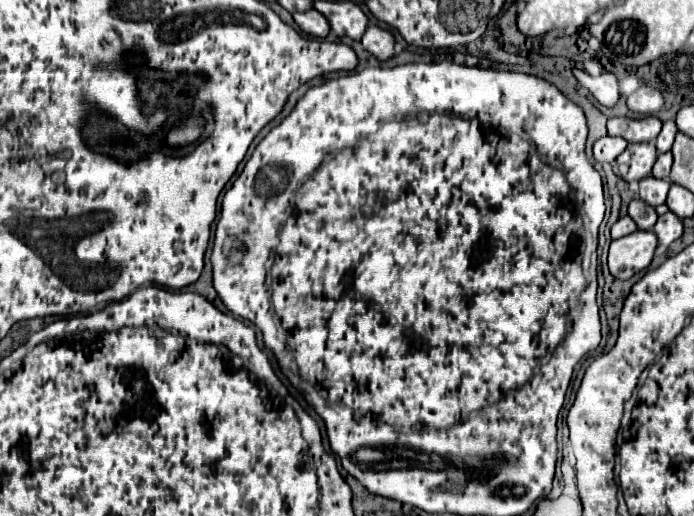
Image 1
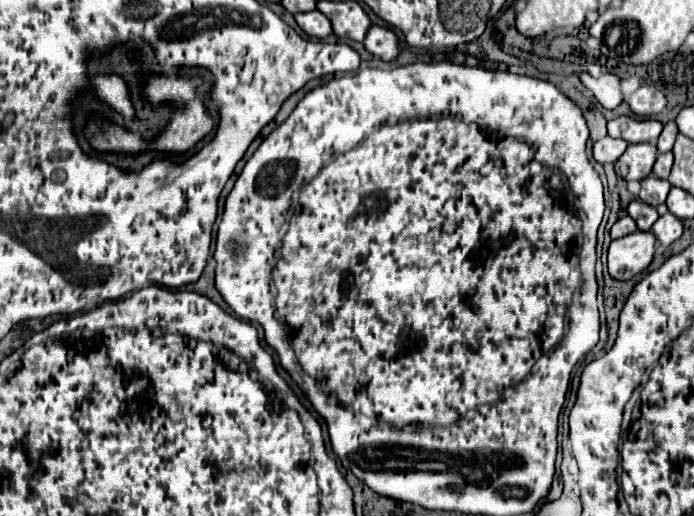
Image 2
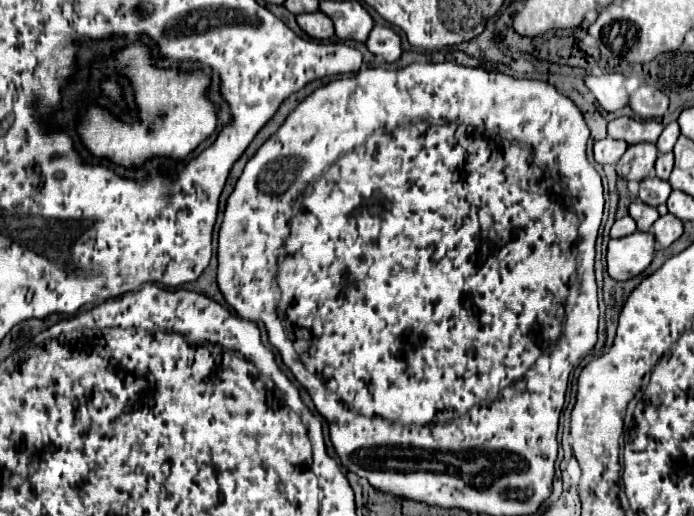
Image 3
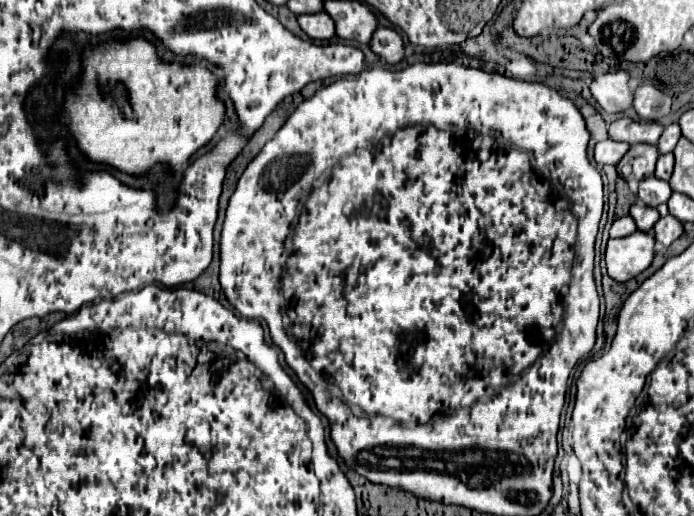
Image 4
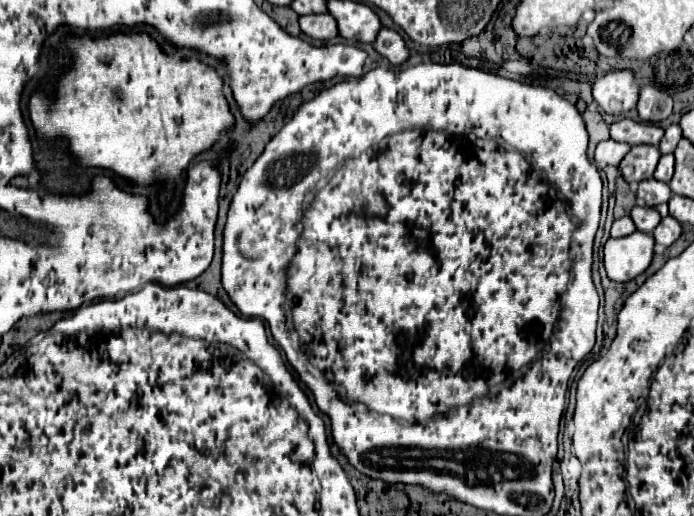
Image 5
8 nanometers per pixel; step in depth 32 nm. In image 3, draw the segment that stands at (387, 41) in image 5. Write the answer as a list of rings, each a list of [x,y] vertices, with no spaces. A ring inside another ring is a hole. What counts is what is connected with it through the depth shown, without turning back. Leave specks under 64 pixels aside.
[[[374,26],[372,28],[372,32],[368,34],[368,40],[366,40],[366,48],[374,56],[384,58],[386,62],[396,62],[402,54],[398,34],[386,26]]]

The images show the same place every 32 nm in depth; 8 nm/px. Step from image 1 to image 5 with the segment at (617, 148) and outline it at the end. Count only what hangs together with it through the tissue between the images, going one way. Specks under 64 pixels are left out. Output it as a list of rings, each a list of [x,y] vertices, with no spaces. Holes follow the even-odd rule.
[[[604,140],[596,146],[596,164],[606,166],[606,164],[614,164],[618,166],[620,160],[628,154],[630,146],[624,142],[614,142],[614,140]]]

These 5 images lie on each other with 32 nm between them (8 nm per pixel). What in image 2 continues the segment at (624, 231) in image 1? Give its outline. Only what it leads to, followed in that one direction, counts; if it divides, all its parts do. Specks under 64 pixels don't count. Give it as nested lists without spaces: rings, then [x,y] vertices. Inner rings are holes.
[[[622,216],[622,218],[618,218],[618,220],[614,222],[610,234],[612,234],[612,238],[622,238],[622,236],[628,236],[628,234],[632,234],[632,232],[636,232],[636,230],[638,230],[638,228],[636,228],[636,222],[634,222],[630,216]]]

